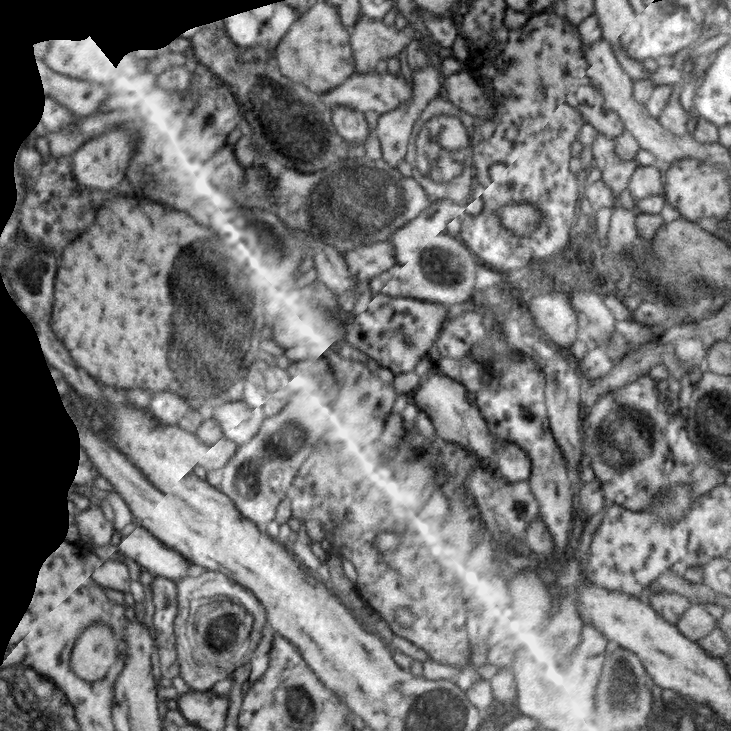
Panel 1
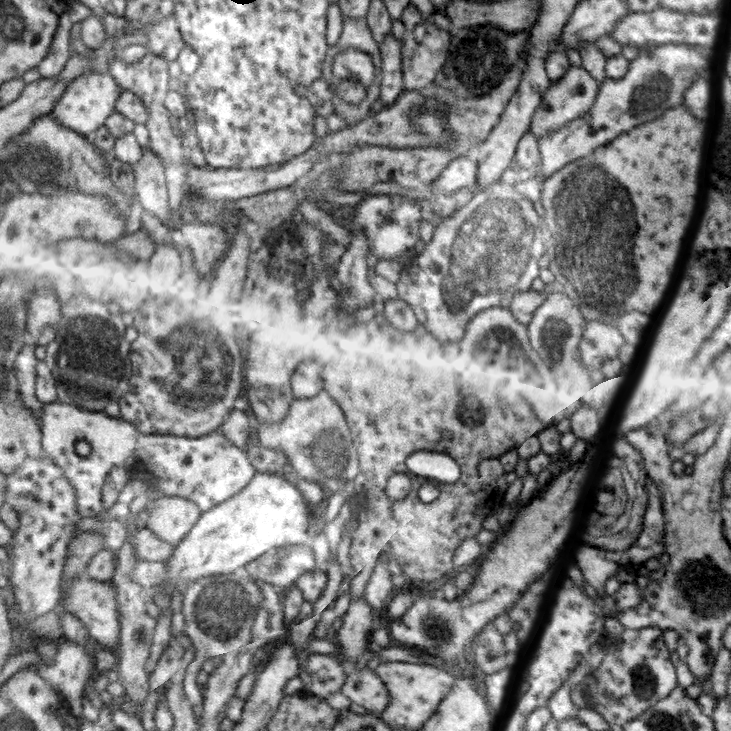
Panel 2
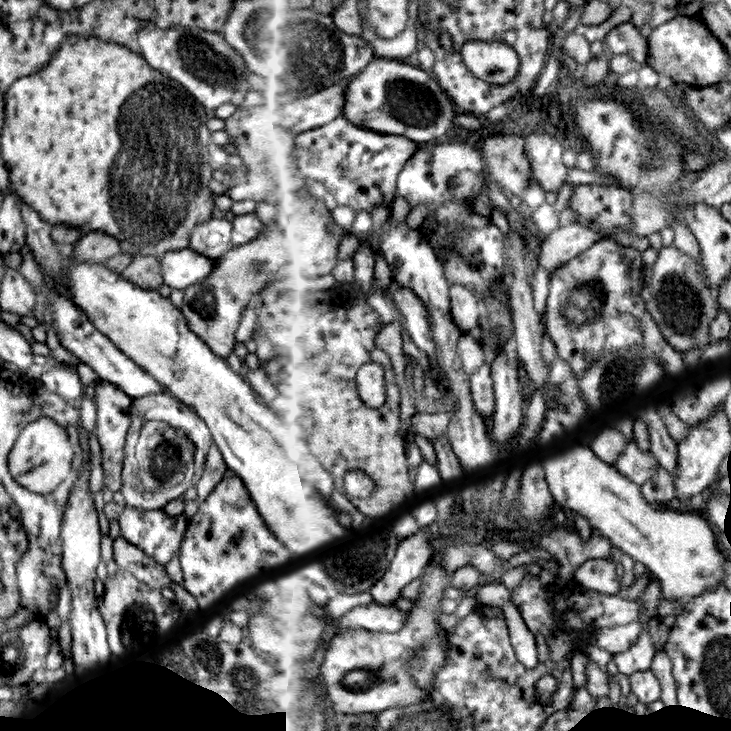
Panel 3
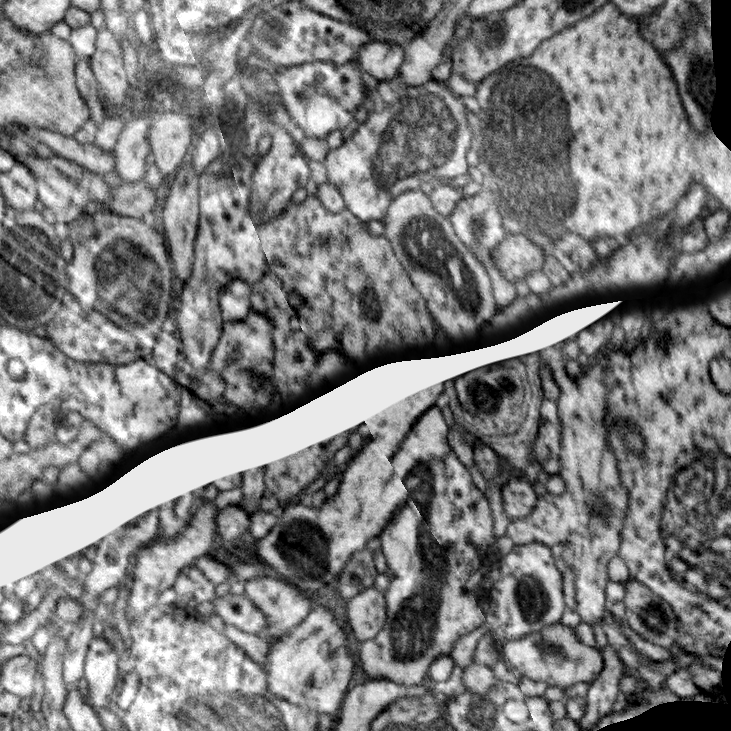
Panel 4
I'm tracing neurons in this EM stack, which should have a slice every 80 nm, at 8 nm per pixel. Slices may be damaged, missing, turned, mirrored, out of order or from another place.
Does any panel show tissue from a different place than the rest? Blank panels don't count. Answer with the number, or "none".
none

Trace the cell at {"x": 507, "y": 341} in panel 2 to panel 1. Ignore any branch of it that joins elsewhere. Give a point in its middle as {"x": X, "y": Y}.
{"x": 258, "y": 478}

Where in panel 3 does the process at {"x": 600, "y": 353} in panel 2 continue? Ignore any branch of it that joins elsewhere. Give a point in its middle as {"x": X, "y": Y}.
{"x": 180, "y": 268}

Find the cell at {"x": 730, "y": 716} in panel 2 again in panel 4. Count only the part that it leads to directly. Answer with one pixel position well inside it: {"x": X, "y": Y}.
{"x": 600, "y": 693}

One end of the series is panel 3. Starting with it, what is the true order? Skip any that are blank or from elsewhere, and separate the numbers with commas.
3, 1, 4, 2

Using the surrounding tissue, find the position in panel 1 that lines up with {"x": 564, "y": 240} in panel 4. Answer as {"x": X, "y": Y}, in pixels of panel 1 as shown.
{"x": 181, "y": 392}

